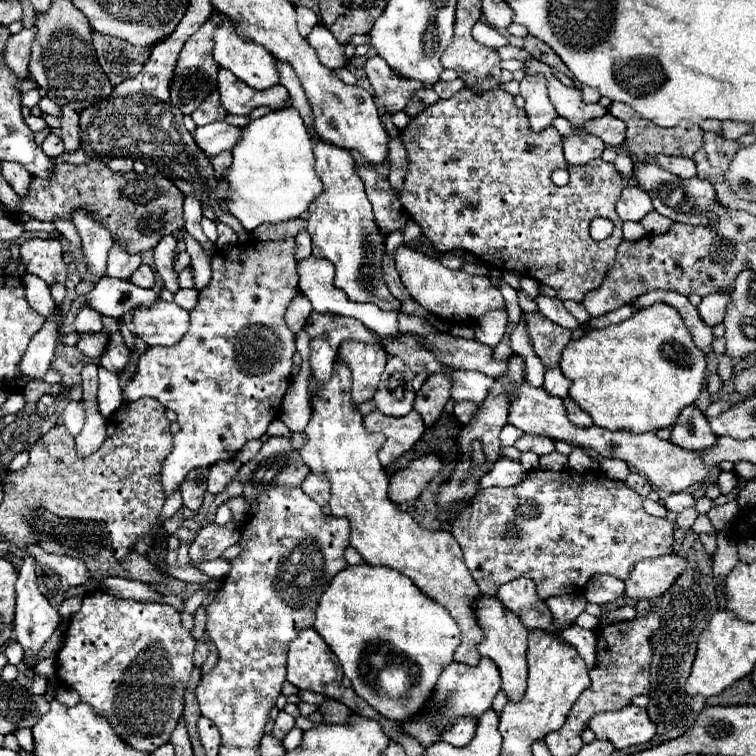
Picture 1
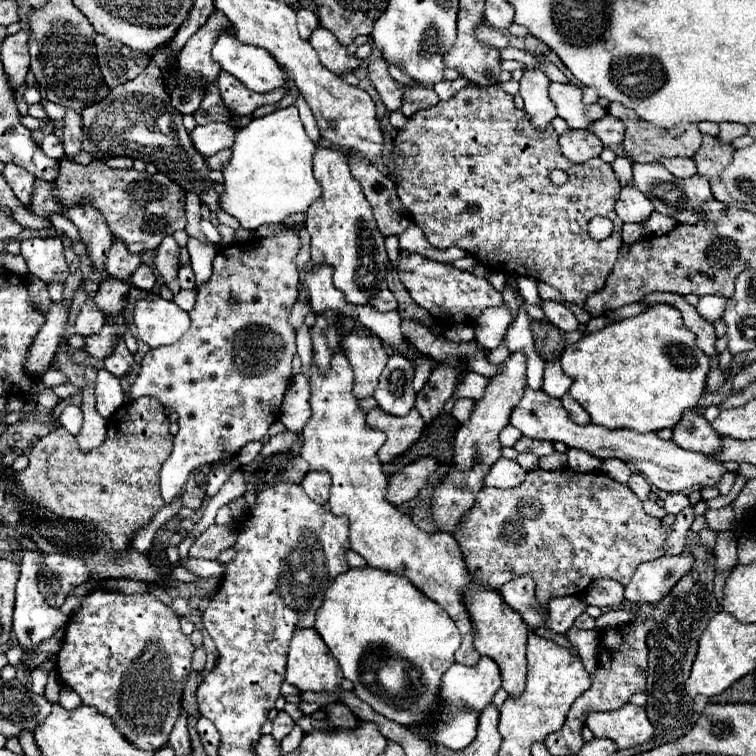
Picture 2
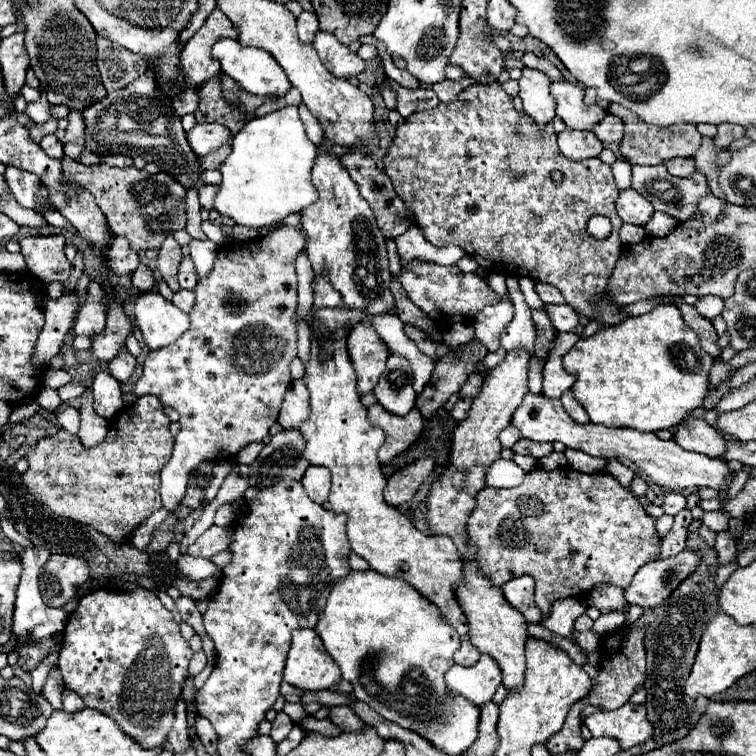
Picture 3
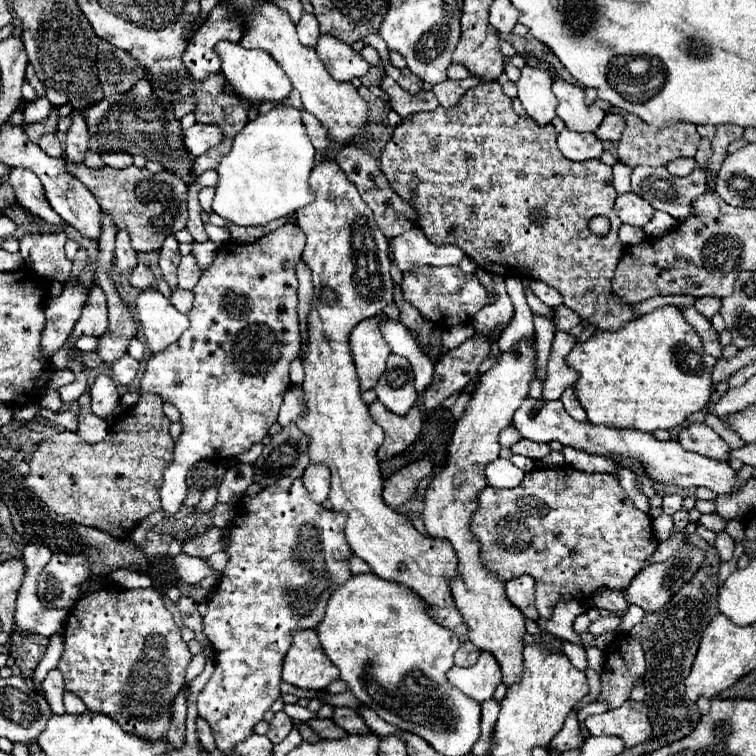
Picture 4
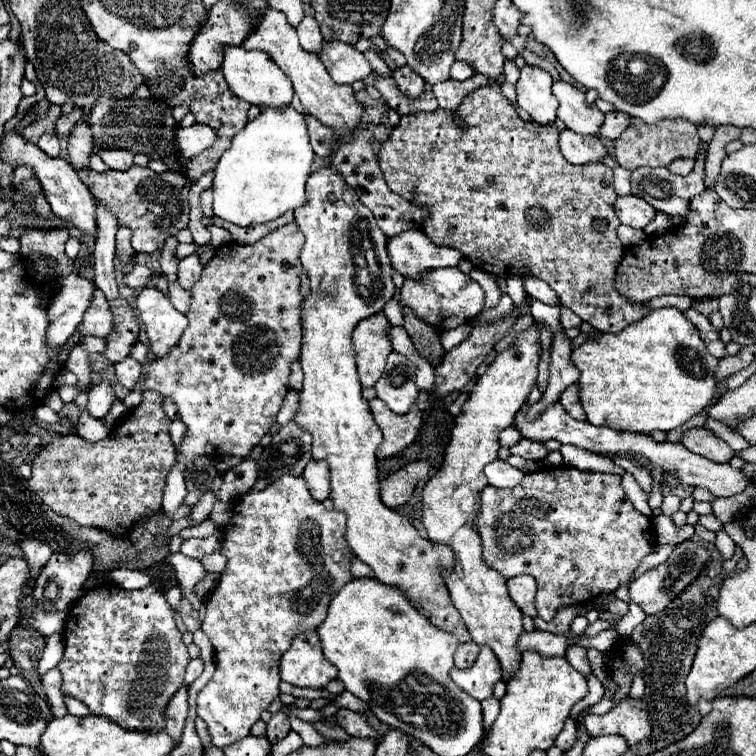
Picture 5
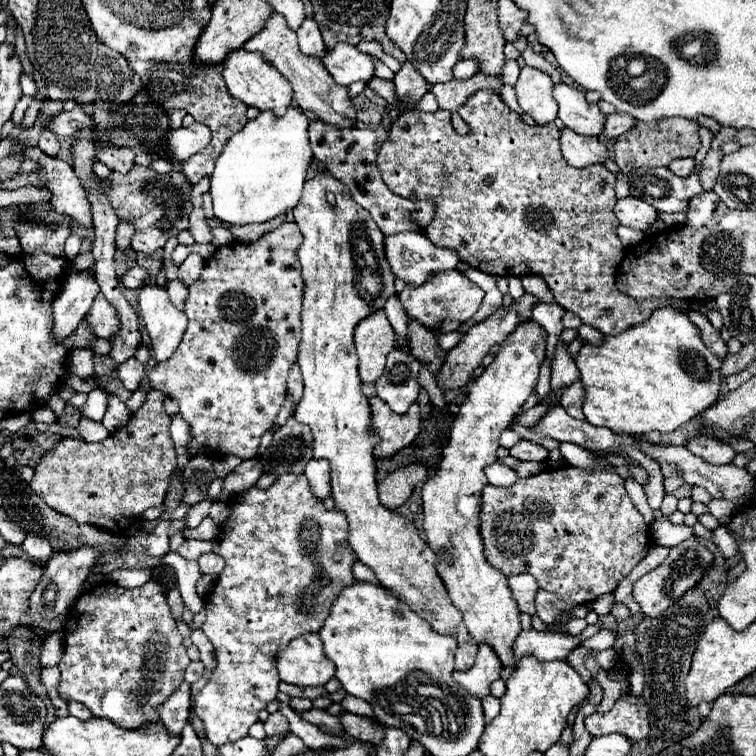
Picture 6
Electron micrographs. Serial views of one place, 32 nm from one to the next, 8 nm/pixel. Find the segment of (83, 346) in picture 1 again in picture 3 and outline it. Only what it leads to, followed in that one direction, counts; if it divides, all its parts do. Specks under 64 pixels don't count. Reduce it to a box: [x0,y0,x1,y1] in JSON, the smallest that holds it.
[90,304,132,360]

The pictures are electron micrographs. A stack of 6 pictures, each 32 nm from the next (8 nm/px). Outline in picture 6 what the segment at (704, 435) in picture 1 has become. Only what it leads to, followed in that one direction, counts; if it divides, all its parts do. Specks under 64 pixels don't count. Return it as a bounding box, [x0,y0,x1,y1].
[686,432,736,464]

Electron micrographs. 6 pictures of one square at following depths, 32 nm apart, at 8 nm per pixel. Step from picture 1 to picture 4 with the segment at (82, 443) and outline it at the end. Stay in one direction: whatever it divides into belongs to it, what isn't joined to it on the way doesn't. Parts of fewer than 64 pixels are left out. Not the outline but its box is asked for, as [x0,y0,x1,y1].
[78,391,110,444]

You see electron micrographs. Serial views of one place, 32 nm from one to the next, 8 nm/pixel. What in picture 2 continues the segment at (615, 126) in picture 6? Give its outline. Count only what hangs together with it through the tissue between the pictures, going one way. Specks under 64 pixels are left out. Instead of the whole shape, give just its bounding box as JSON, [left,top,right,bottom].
[588,114,624,146]

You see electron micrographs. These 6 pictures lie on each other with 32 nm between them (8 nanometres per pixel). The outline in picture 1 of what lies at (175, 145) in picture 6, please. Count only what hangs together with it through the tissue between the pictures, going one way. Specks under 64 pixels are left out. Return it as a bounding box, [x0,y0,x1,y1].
[194,122,244,156]

